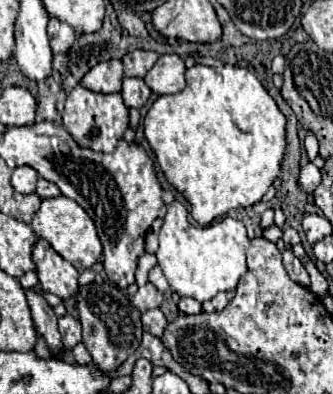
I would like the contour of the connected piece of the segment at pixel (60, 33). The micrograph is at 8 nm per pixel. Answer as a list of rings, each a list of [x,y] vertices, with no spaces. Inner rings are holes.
[[[51,17],[49,19],[49,39],[51,39],[53,53],[67,53],[71,45],[75,43],[75,31],[67,23]]]

